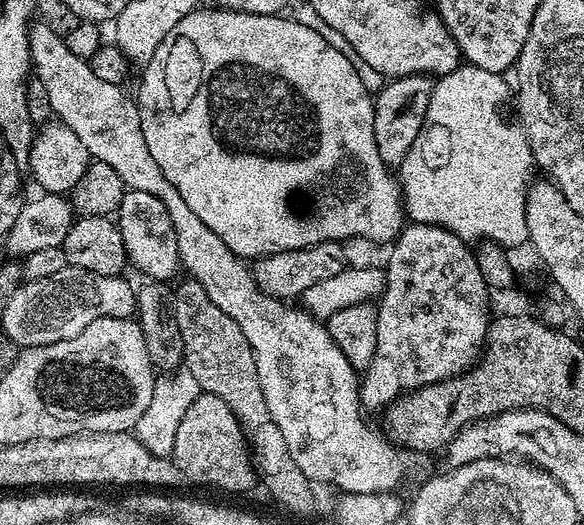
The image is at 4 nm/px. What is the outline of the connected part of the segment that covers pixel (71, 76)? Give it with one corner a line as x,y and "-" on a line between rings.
41,22
31,23
30,26
30,61
32,72
42,83
46,91
46,100
50,103
53,115
84,142
84,150
94,159
112,166
116,174
125,182
129,190
144,190
144,194
156,194
164,206
168,206
168,214
176,226
178,249
182,255
181,267
186,268
196,282
200,282
207,291
208,298
220,306
225,314
237,323
243,330
244,336
251,344
255,354
256,374
259,375
260,388
263,390
264,401
270,411
272,422
284,434
285,445
291,458
304,475
315,483
326,482
331,484
339,493
345,494
376,494
377,492
393,493
394,487
406,476
410,468
411,457
403,449
391,444
383,435
366,428
362,421
364,415
360,407
360,376
353,366
344,358
344,350
332,342
330,331
323,321
311,316
309,312
298,306
272,298
264,294
256,286
254,273
248,267
247,261
241,256
232,254
228,246
204,222
200,222
198,215
191,210
188,202
180,196
180,190
164,178
164,170
156,166
152,153
148,151
148,142
144,142
144,130
140,126
138,105
122,93
123,89
112,82
103,82
97,78
93,68
87,61
76,58
72,50
68,50
64,37
56,34
56,30
48,30

